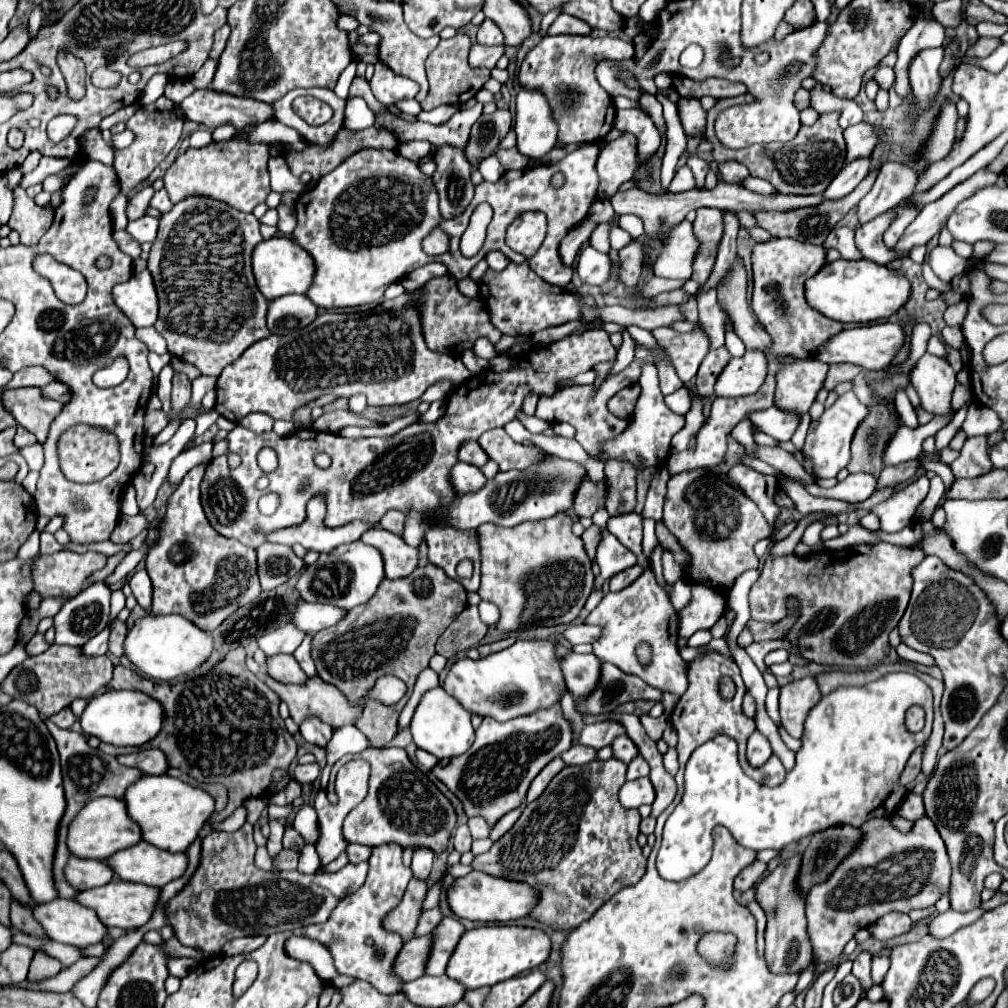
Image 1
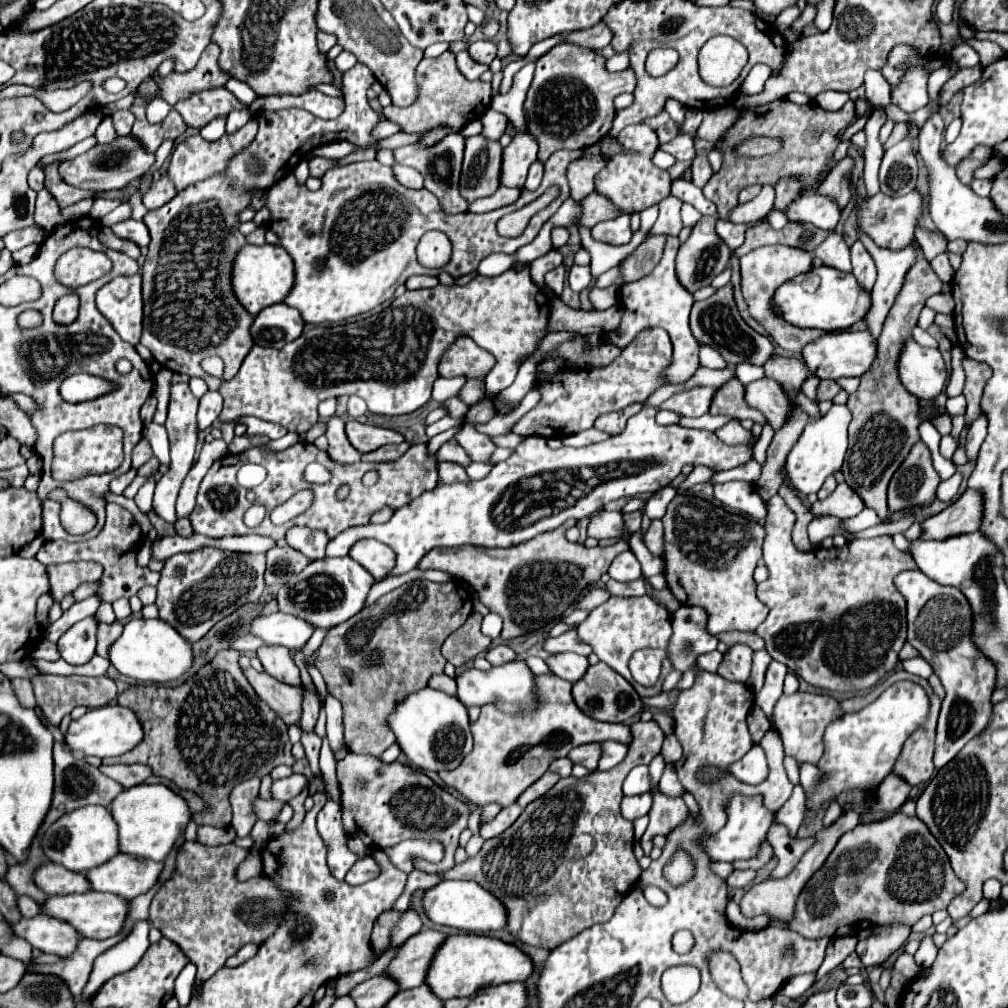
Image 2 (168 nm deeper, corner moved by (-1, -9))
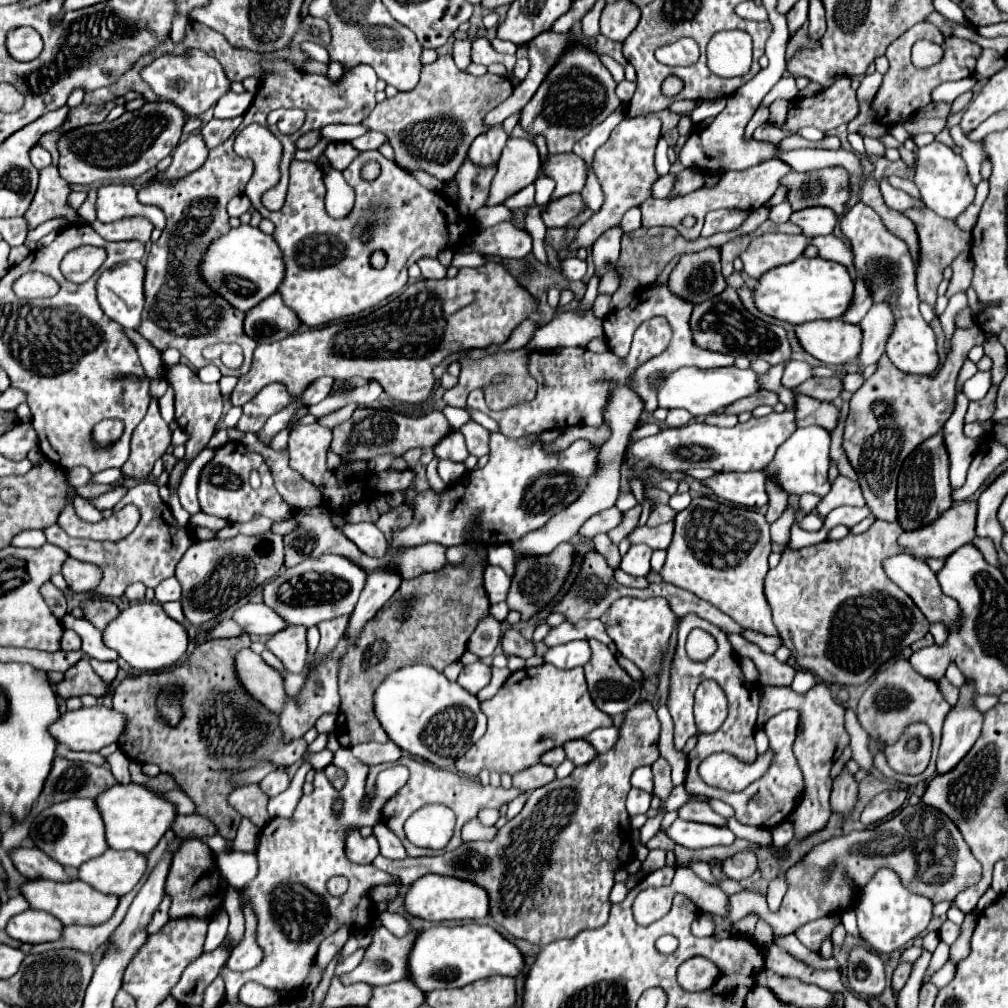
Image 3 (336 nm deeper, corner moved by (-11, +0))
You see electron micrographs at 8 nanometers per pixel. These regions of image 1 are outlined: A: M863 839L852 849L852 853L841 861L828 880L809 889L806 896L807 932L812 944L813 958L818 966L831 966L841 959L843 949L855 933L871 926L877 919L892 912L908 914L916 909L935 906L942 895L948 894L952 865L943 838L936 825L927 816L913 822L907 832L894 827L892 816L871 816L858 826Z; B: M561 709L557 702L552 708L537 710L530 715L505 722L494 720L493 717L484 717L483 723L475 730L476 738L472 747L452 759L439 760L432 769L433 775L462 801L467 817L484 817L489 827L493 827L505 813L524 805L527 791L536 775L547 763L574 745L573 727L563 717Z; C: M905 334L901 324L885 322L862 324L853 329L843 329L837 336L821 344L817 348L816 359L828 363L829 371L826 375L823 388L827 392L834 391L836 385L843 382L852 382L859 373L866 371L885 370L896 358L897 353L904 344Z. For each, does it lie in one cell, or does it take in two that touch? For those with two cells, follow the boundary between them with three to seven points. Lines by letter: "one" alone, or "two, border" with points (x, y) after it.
A: one
B: one
C: two, border (829, 365), (831, 363), (848, 362), (850, 364), (857, 364), (863, 370)

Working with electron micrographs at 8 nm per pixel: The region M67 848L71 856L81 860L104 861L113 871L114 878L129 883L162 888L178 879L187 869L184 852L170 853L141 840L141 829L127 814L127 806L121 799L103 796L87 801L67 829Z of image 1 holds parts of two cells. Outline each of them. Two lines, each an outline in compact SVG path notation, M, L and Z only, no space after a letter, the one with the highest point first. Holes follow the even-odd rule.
M103 796L87 801L67 829L67 848L71 856L81 860L106 861L113 853L128 849L141 841L141 829L127 814L127 806L121 799Z
M139 841L128 849L122 849L113 853L104 861L107 867L113 871L114 878L129 883L149 885L149 887L162 888L174 879L178 879L187 869L187 857L184 852L170 853L163 849L158 849L146 841Z

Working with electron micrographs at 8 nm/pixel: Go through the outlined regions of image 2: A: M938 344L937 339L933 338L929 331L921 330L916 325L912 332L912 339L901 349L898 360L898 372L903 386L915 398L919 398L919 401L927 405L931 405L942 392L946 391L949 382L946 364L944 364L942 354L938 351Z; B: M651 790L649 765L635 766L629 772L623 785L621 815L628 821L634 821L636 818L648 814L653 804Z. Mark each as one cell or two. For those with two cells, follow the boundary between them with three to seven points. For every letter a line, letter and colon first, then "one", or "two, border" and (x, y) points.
A: two, border (912, 339), (920, 345), (937, 349)
B: two, border (650, 791), (635, 795), (623, 795)

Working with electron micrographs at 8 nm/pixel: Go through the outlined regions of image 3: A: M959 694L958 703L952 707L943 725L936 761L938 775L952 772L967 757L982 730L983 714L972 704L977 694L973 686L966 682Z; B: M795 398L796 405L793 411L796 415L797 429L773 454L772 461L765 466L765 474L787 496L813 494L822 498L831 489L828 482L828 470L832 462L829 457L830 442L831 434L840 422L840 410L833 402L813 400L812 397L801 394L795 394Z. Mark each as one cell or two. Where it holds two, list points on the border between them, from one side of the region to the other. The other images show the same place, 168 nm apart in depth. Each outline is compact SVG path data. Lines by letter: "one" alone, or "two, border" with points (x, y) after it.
A: one
B: two, border (797, 428), (815, 424), (831, 433)

